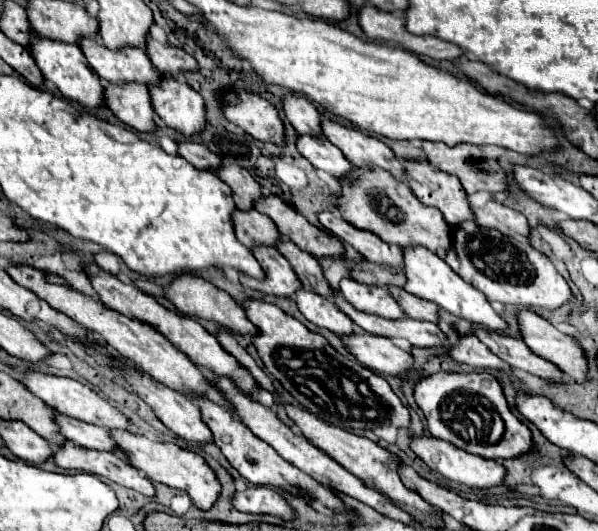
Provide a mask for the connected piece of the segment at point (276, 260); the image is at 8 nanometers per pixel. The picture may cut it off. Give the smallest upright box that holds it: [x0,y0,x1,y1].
[240,247,302,299]

